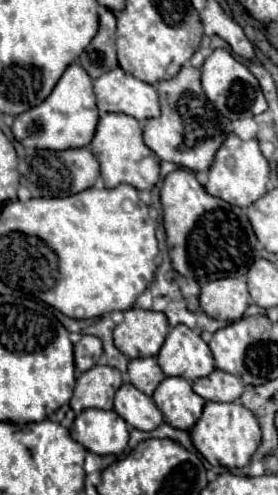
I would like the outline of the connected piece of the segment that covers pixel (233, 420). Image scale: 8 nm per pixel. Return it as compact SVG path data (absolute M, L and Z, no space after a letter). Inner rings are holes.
M206 402L200 420L190 430L194 448L212 464L226 468L242 468L250 462L250 456L260 444L260 426L254 414L242 404L224 404L224 402Z

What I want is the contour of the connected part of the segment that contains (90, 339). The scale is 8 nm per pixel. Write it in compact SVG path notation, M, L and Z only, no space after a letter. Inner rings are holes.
M82 336L80 342L74 344L74 362L80 372L92 368L102 354L102 340L96 336Z

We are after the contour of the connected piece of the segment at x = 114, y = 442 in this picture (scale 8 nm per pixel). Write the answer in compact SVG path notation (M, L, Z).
M88 408L72 426L72 436L94 454L122 454L128 446L128 426L114 410Z

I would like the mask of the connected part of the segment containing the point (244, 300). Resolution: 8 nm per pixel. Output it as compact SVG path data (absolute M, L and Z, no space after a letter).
M220 278L202 286L200 308L216 320L238 320L248 308L248 290L242 278Z

